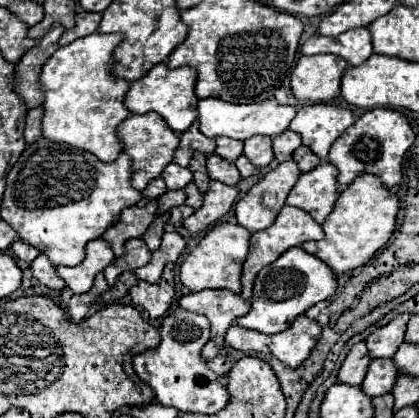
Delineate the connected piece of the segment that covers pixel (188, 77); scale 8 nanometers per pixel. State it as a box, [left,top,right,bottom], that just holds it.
[124,63,198,133]

